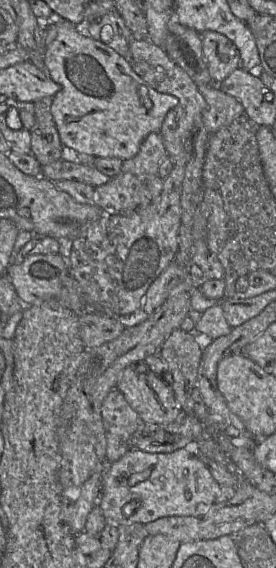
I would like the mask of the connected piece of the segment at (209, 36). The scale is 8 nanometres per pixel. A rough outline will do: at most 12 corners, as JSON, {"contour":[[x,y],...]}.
{"contour":[[216,31],[201,36],[209,73],[220,84],[241,68],[239,50]]}

